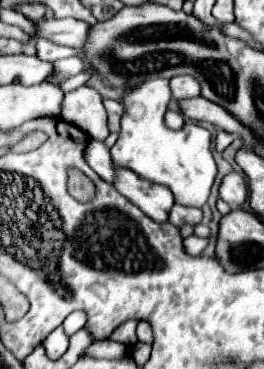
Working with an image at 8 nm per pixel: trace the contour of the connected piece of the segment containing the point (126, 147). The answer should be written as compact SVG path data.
M155 79L137 87L137 91L127 91L123 95L123 119L117 143L111 147L113 163L129 167L143 179L161 183L169 187L175 195L175 203L189 207L203 207L209 199L217 165L211 153L211 133L195 123L185 123L183 129L171 131L163 123L167 103L171 99L169 79Z

